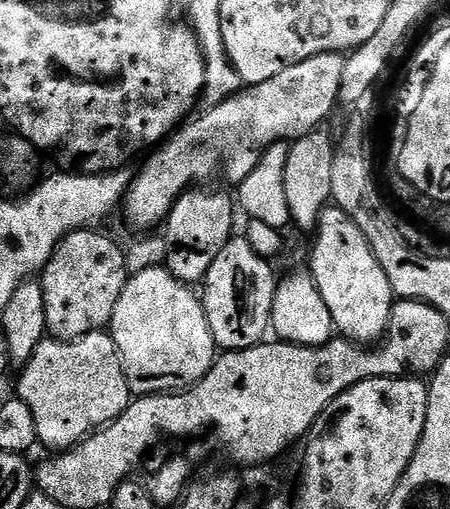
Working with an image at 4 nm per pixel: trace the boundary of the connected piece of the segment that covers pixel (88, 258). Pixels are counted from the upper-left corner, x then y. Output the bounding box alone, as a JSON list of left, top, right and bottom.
[40,230,128,340]

